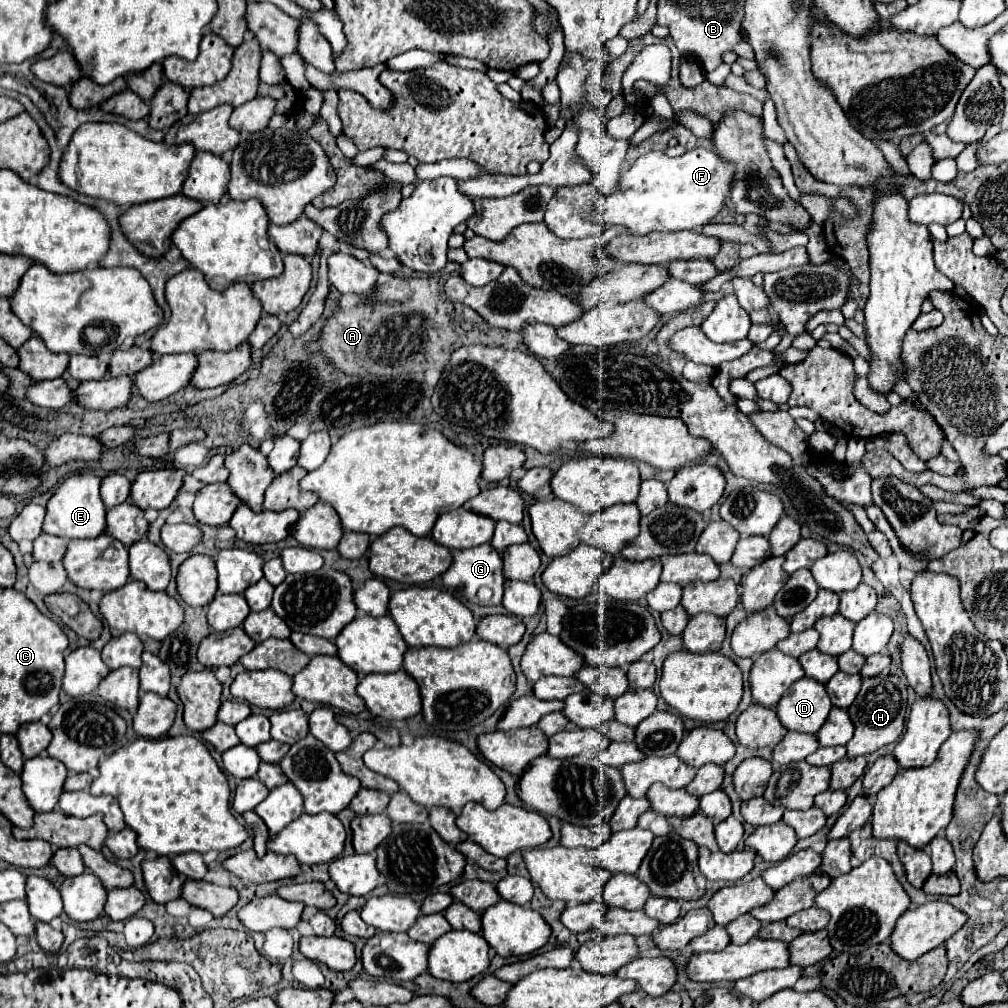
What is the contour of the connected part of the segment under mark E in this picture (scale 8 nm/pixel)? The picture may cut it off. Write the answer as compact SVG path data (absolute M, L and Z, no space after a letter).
M90 472L74 474L66 478L58 490L52 494L46 506L46 518L44 518L44 532L52 536L62 538L96 538L106 530L106 508L100 498L100 482L102 478Z

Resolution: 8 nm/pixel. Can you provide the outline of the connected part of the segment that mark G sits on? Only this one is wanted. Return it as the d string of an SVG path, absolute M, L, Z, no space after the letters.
M482 544L482 546L476 546L476 548L468 548L468 550L454 550L452 554L454 554L454 562L442 574L444 586L450 592L460 594L464 600L480 604L480 606L502 604L502 584L504 584L502 558L492 548L492 544Z

